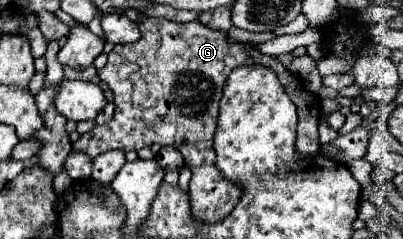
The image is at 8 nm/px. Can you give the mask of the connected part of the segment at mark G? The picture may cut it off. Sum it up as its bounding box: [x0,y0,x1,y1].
[73,17,321,223]

